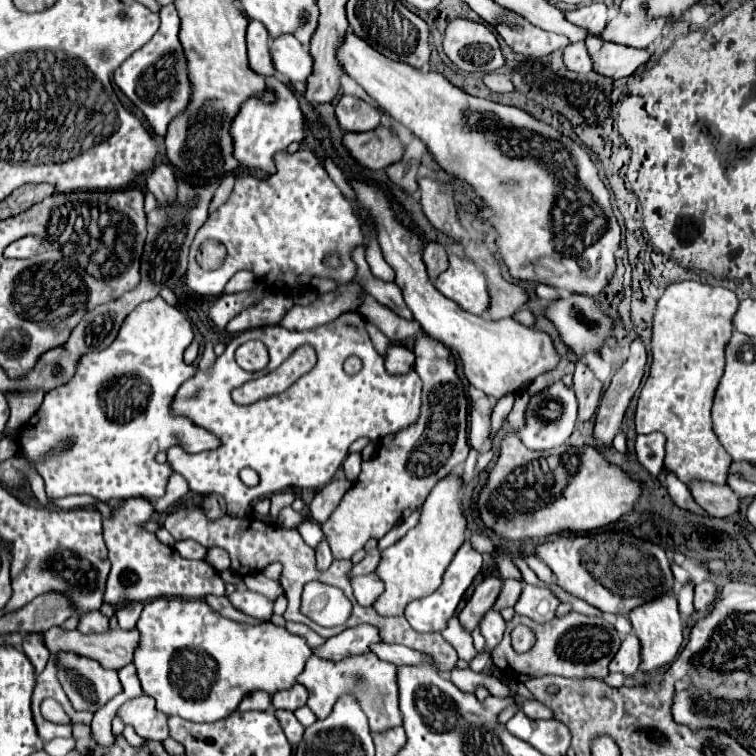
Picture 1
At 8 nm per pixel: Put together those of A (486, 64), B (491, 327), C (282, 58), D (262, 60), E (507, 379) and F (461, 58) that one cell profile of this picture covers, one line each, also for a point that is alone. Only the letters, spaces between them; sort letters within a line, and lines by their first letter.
A F
B E
C
D

